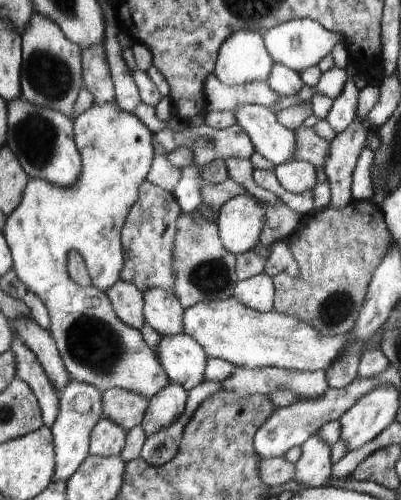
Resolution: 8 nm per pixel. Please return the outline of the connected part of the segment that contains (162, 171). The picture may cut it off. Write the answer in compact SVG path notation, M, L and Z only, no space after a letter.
M151 133L151 145L153 145L153 163L151 163L151 169L147 173L146 180L153 183L161 189L165 189L169 193L175 191L177 183L179 183L182 177L182 168L173 167L165 157L169 155L153 137Z

